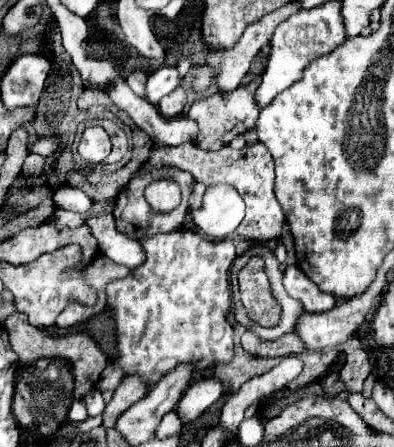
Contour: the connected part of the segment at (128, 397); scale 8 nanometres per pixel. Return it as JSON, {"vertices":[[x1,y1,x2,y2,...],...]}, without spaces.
{"vertices":[[137,376,125,378,117,386,111,402,103,410,103,426,105,428,111,428,115,424,115,420,117,420,117,416,121,412,125,412,131,404,135,404,137,400,141,400,145,396,145,392,147,392,147,388,143,386,143,382]]}

